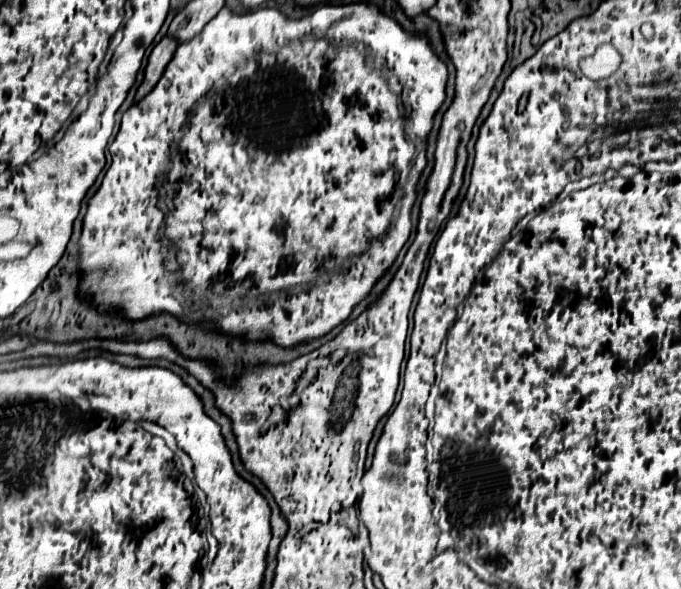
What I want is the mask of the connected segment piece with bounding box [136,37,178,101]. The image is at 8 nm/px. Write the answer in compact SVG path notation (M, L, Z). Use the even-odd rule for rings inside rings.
M164 37L150 53L150 59L148 59L148 65L146 65L146 71L144 71L144 81L136 93L136 101L140 101L142 97L146 97L154 85L160 81L166 65L170 63L174 51L178 47L178 41L176 37Z

